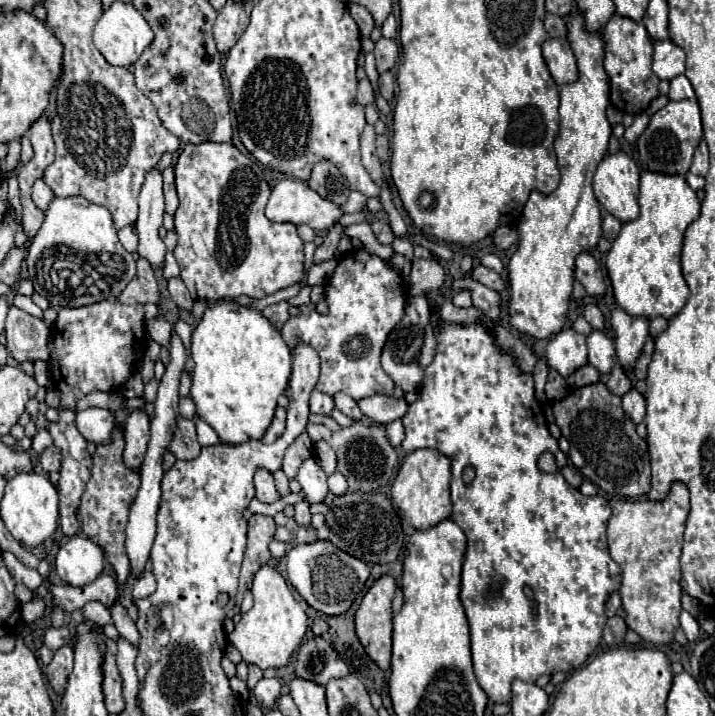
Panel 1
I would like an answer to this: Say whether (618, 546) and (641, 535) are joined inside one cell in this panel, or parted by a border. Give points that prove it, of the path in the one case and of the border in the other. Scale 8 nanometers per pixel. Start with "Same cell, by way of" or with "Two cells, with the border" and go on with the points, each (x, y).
Same cell, by way of (619, 545)

